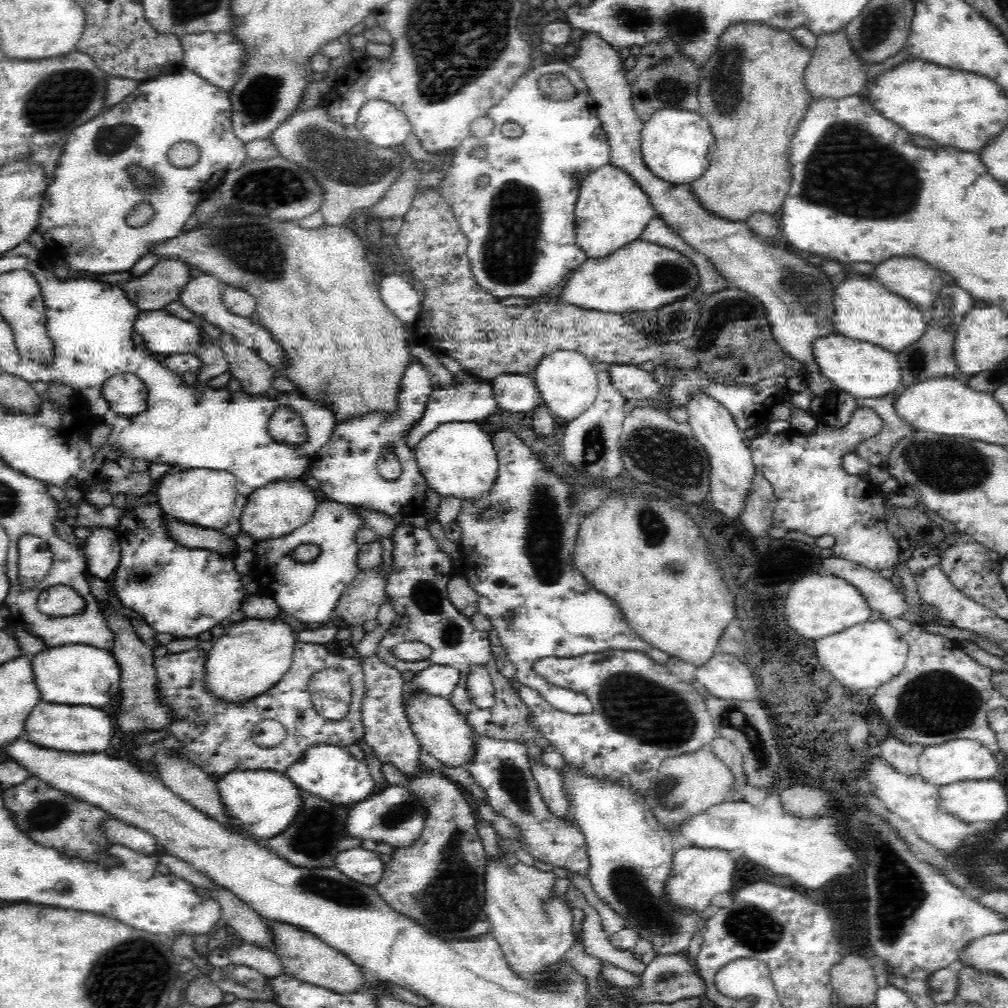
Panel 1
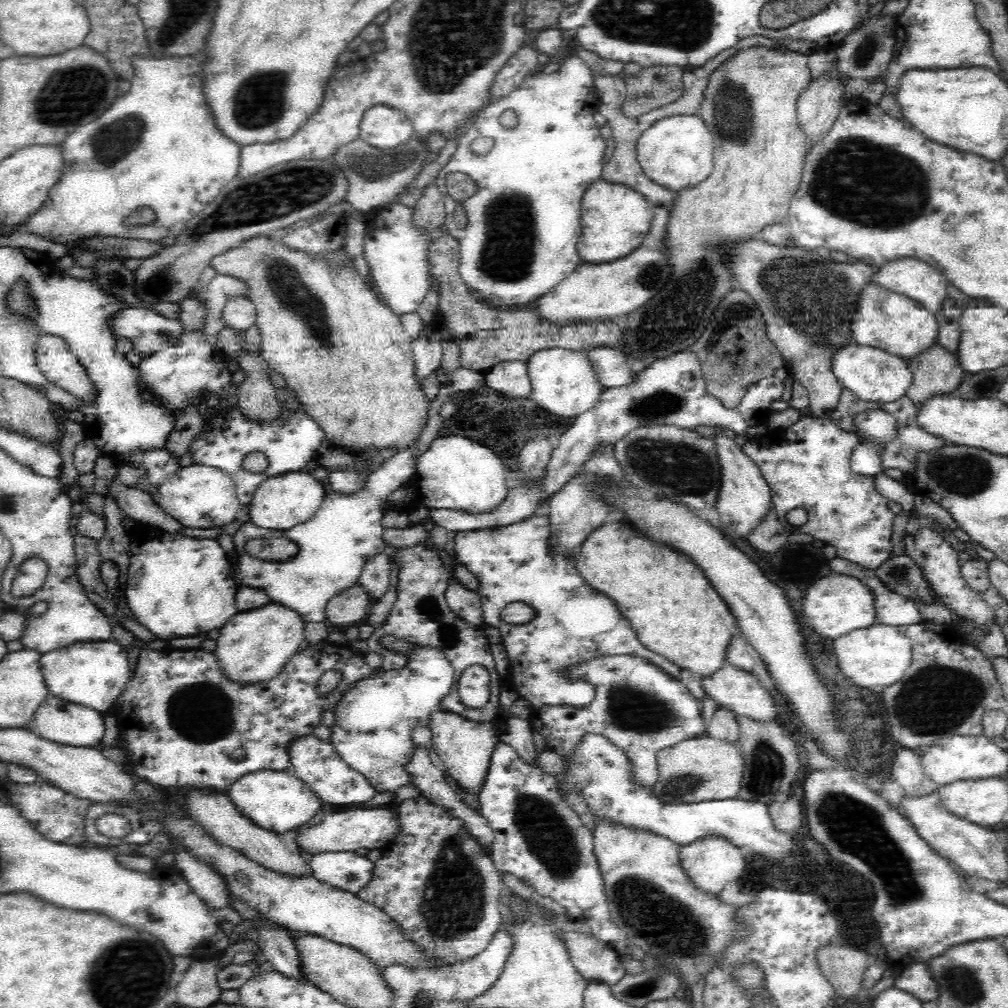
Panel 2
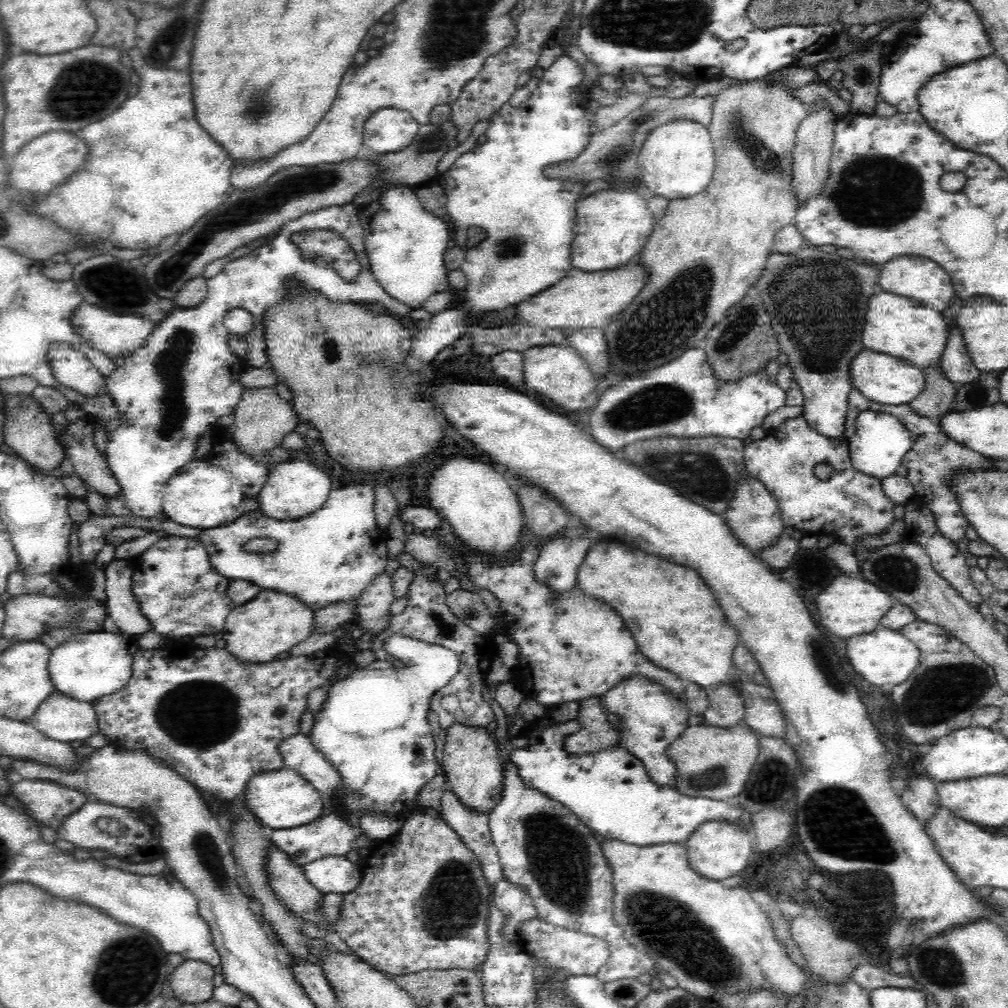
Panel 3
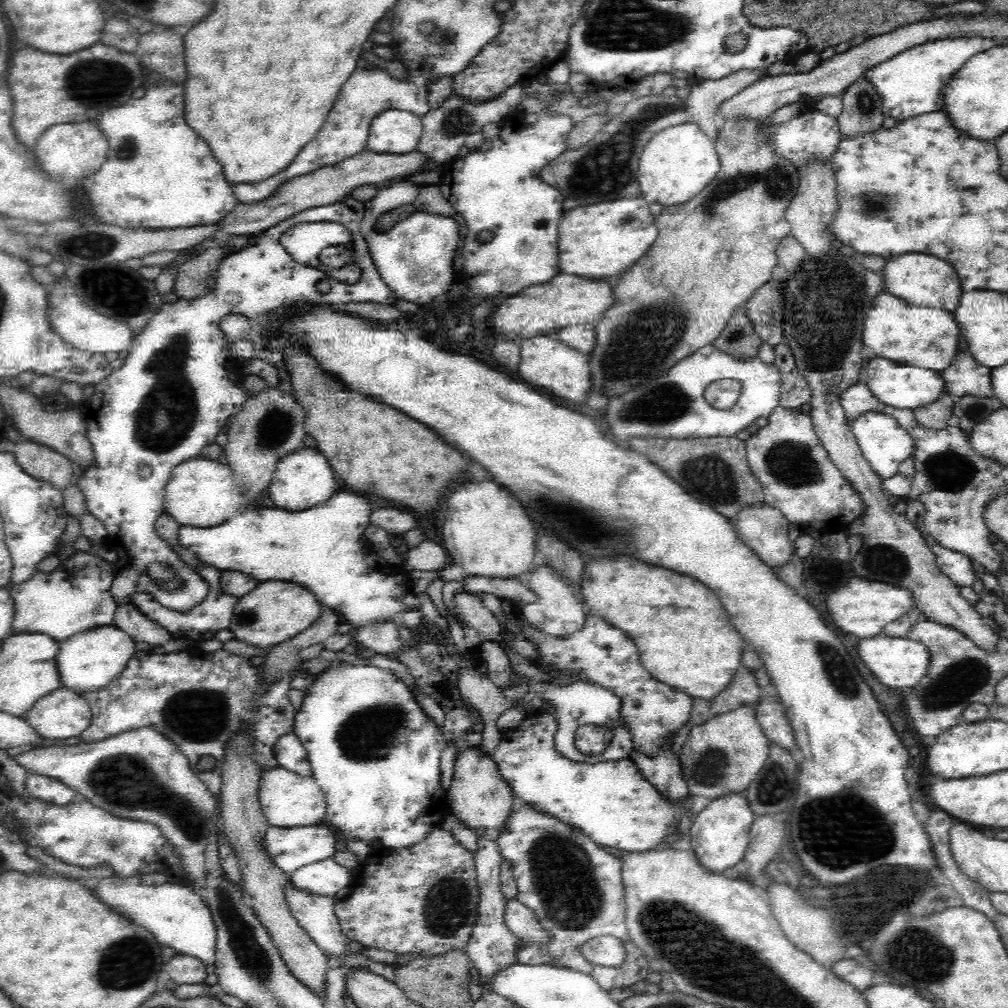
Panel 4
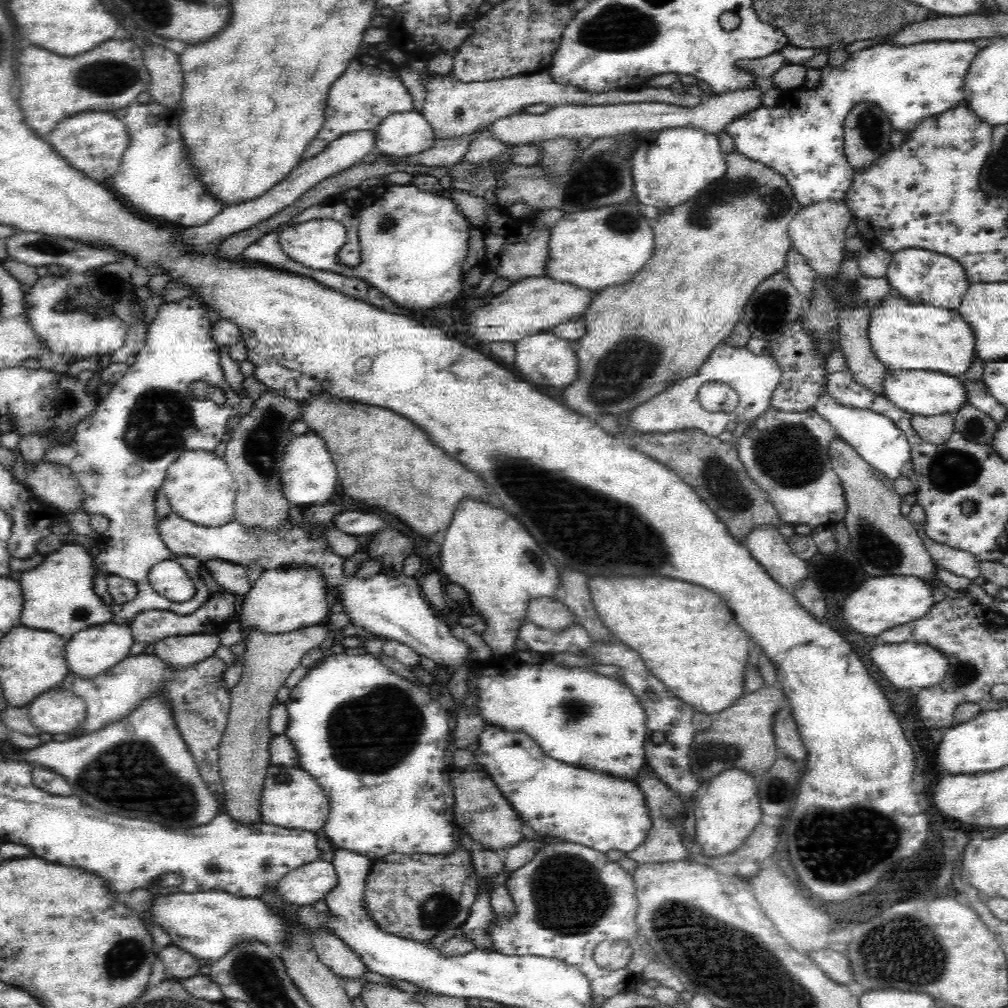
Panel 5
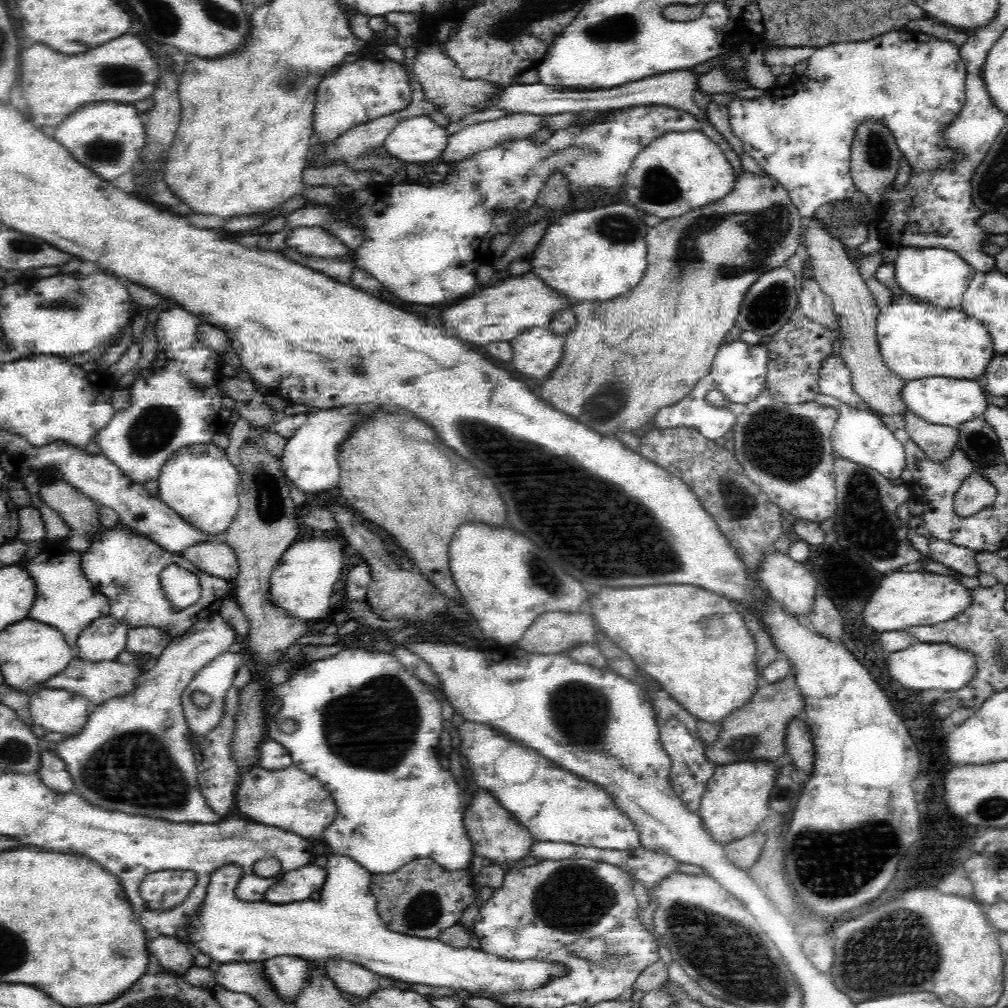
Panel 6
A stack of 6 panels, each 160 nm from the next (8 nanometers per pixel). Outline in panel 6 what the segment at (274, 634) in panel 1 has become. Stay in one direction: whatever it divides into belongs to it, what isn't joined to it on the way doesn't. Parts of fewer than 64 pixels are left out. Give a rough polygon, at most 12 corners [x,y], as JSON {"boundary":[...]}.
{"boundary":[[294,542],[272,570],[270,605],[322,622],[346,570],[342,545]]}

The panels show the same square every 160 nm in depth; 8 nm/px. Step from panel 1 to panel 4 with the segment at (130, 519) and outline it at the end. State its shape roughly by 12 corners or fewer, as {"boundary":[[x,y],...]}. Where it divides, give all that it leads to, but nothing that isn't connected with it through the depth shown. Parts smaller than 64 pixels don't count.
{"boundary":[[199,559],[210,591],[192,610],[166,609],[151,592],[131,602],[174,640],[196,643],[229,629],[239,600],[222,591],[221,572]]}

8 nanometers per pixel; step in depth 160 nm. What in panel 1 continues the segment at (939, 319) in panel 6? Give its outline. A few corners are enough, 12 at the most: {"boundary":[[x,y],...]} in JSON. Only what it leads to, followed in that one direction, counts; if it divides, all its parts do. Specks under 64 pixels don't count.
{"boundary":[[842,276],[833,332],[899,353],[924,332],[916,305]]}

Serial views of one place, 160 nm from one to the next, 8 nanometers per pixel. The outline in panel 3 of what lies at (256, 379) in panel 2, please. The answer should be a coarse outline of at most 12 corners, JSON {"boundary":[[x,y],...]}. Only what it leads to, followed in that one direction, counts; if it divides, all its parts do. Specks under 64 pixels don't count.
{"boundary":[[245,388],[233,445],[261,460],[300,422],[275,388]]}

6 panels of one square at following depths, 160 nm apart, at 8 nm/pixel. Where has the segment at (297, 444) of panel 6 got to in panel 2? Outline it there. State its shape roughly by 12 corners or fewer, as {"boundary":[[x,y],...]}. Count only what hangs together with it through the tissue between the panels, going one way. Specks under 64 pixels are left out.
{"boundary":[[304,470],[268,478],[248,518],[260,529],[308,522],[328,489]]}

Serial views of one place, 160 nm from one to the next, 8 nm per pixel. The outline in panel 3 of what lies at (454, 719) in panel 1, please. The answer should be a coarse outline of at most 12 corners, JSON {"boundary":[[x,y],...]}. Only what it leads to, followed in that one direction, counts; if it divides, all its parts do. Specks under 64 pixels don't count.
{"boundary":[[485,726],[442,731],[447,787],[482,813],[499,799],[502,764]]}

